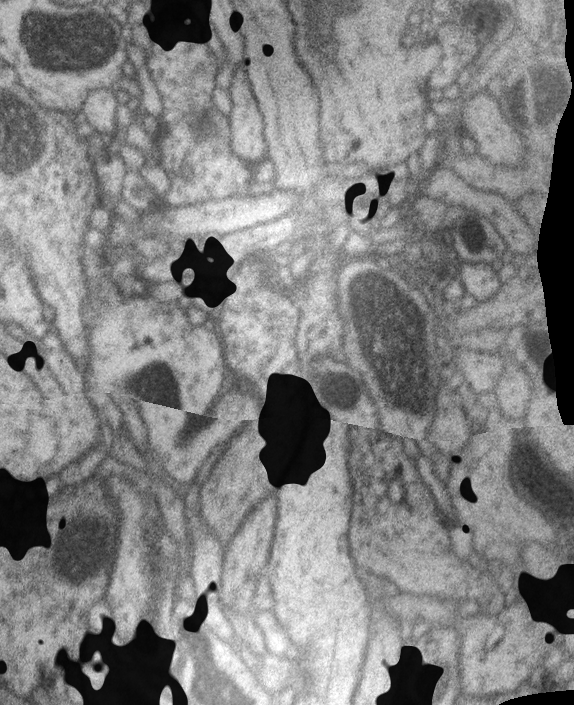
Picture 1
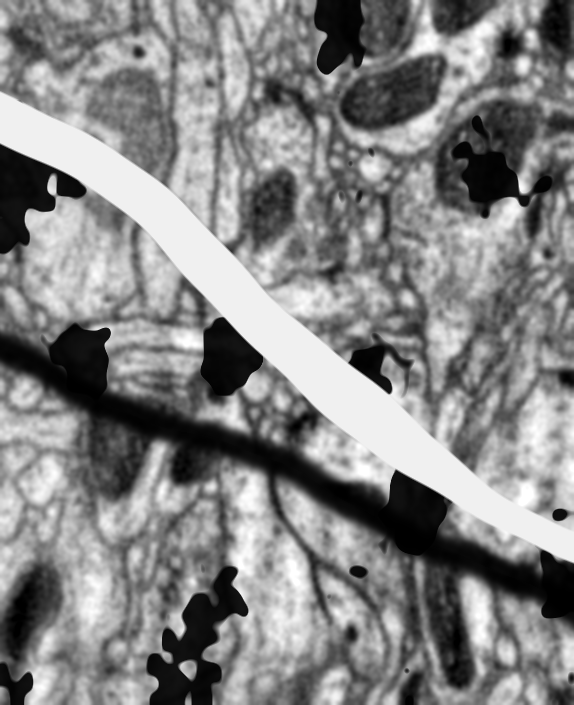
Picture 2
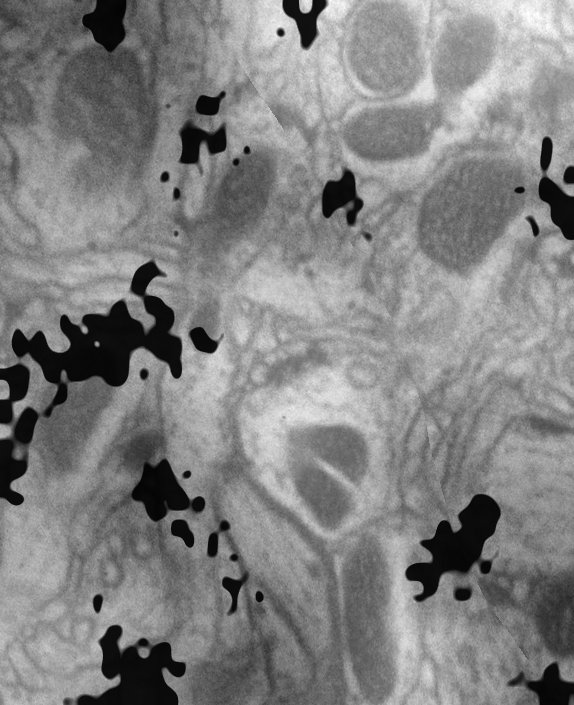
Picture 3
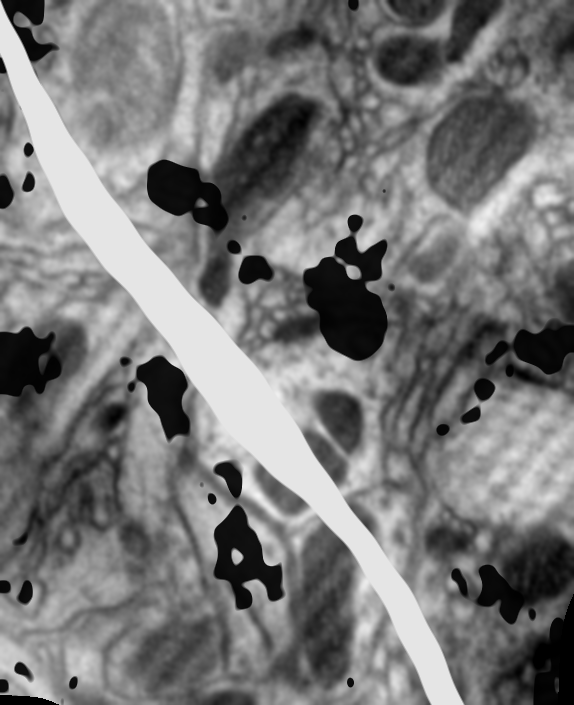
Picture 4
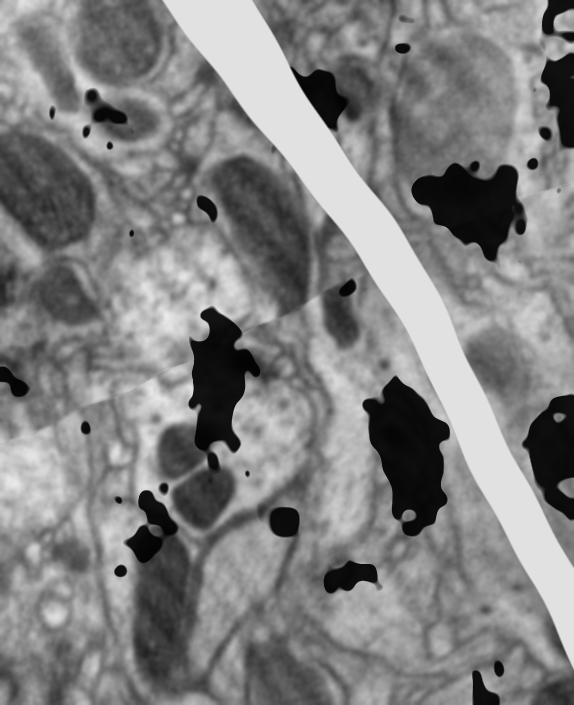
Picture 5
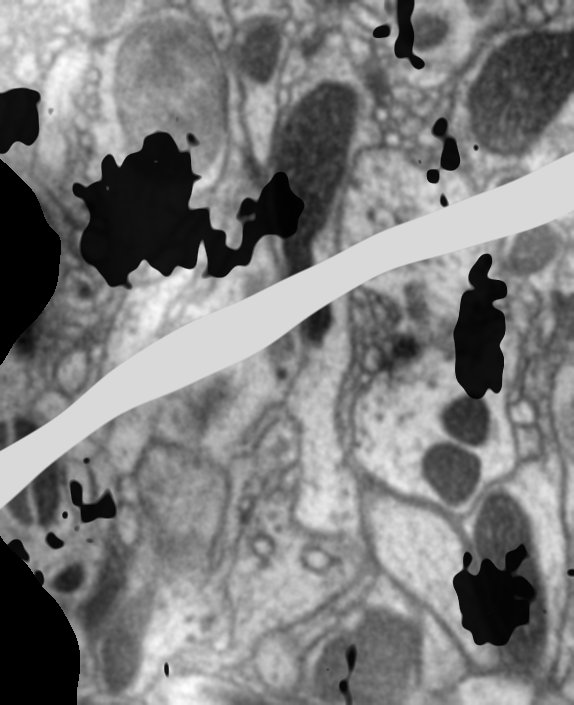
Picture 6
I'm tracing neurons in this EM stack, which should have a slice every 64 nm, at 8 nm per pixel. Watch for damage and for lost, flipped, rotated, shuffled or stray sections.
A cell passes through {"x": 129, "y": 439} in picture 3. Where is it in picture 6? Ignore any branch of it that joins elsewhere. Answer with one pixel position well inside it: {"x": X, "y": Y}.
{"x": 278, "y": 448}

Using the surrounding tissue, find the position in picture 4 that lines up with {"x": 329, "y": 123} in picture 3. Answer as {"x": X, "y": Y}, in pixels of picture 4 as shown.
{"x": 356, "y": 41}

